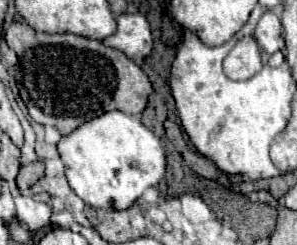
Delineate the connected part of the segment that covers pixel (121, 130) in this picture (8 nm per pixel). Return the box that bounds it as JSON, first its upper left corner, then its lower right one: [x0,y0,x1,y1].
[57,111,165,209]

